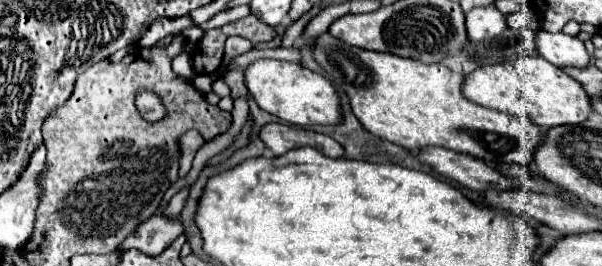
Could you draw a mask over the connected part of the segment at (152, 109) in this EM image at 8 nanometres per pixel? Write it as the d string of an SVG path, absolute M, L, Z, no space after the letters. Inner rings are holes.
M147 90L137 94L137 108L145 120L159 120L165 116L161 100L153 92L147 92Z

